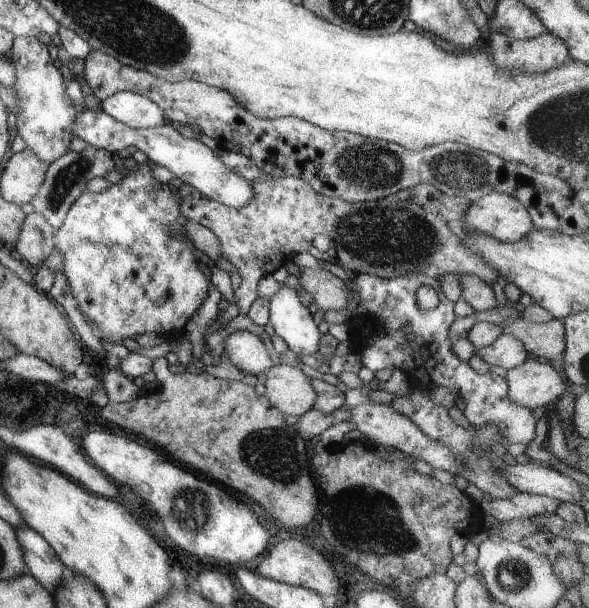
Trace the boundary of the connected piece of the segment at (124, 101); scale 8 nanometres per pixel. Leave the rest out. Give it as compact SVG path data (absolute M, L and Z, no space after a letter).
M117 92L100 102L105 113L130 128L154 128L167 124L163 110L150 99L133 92Z

